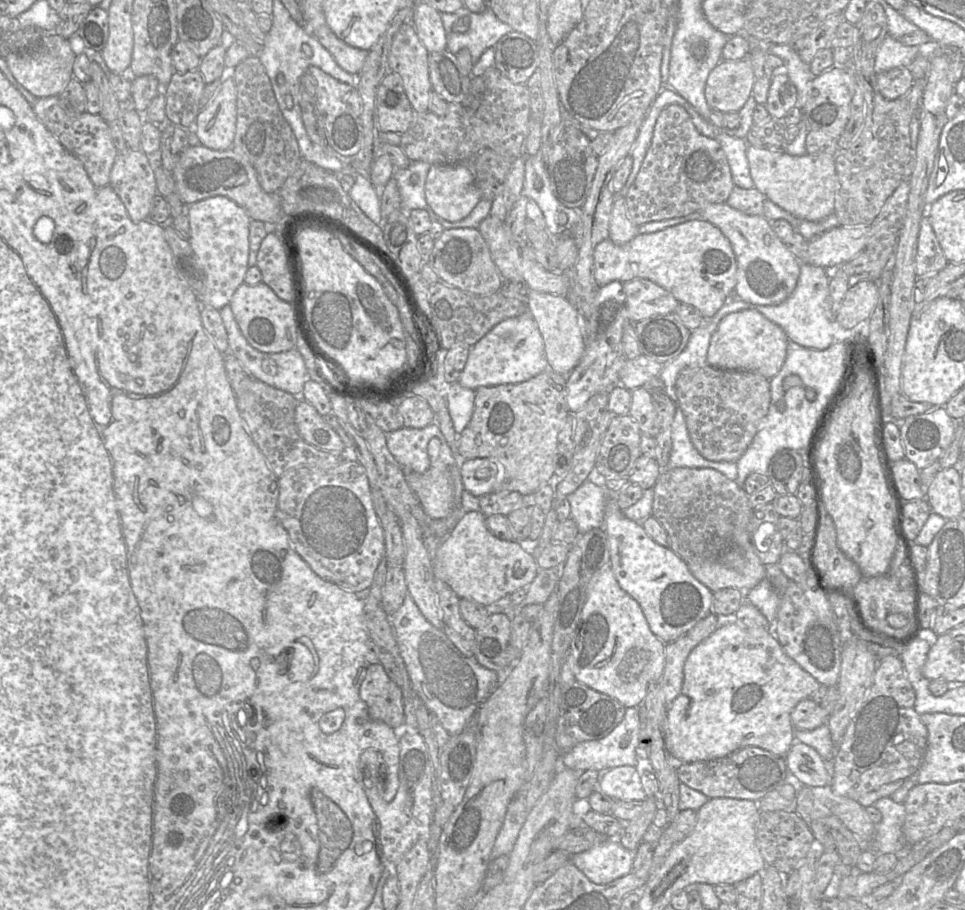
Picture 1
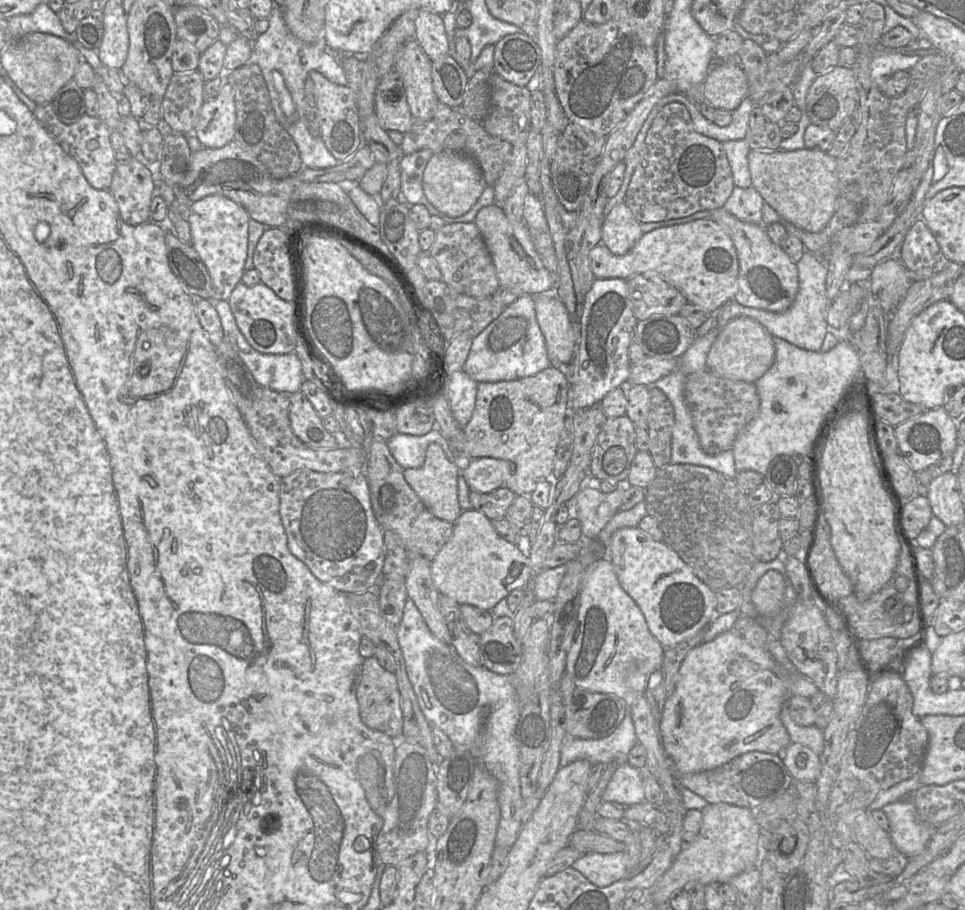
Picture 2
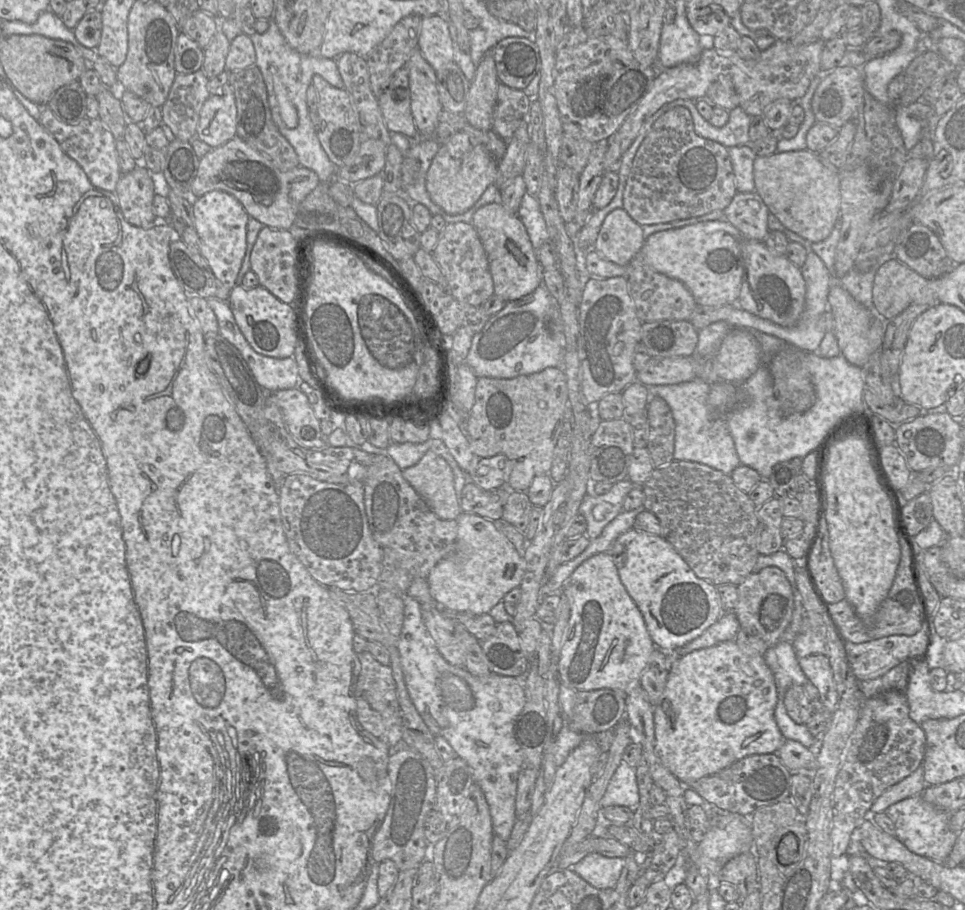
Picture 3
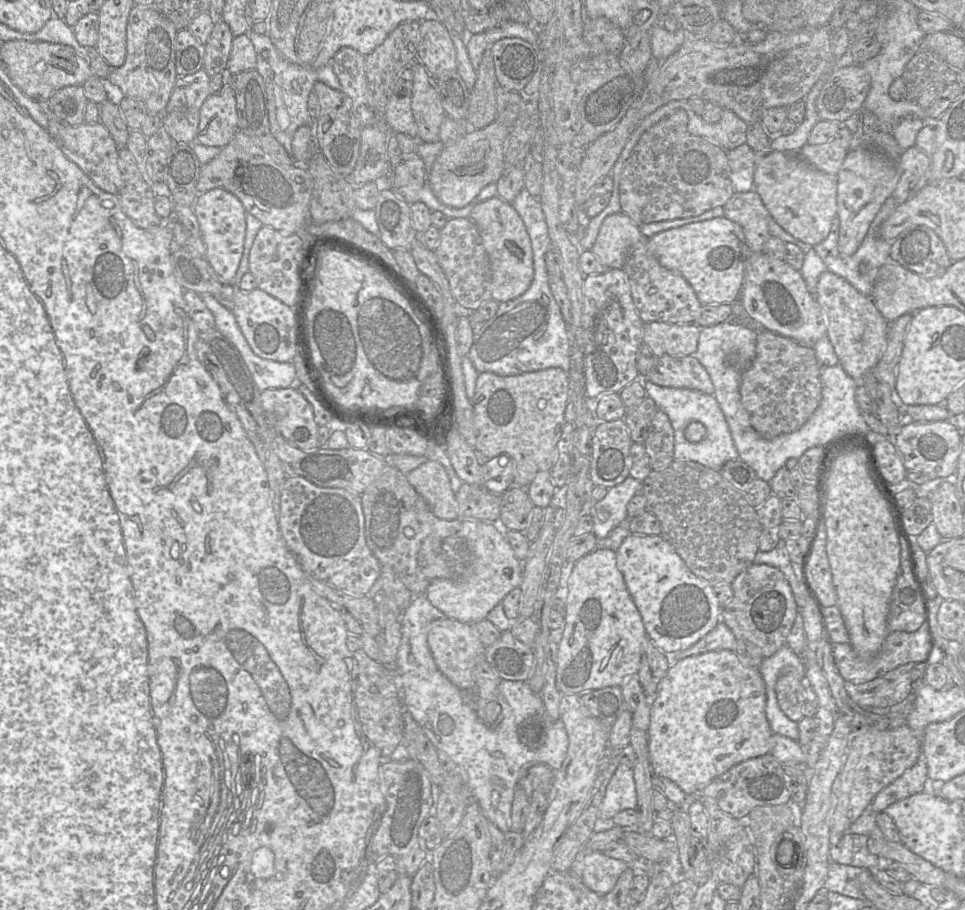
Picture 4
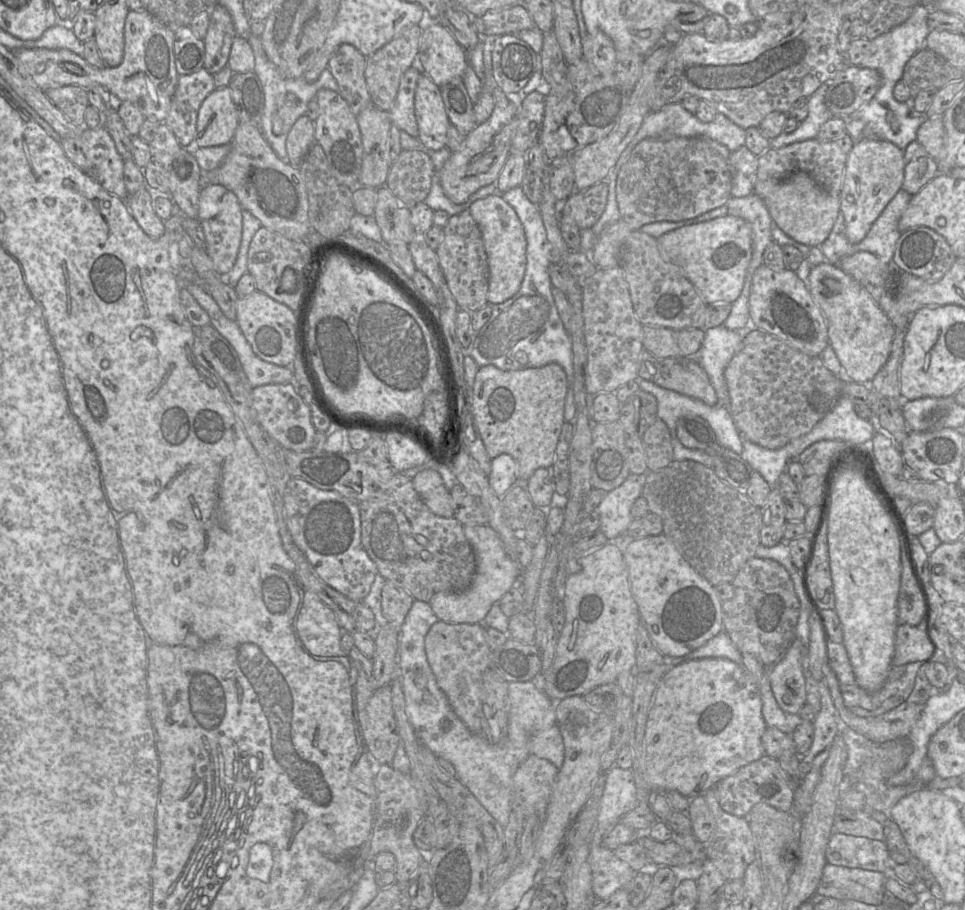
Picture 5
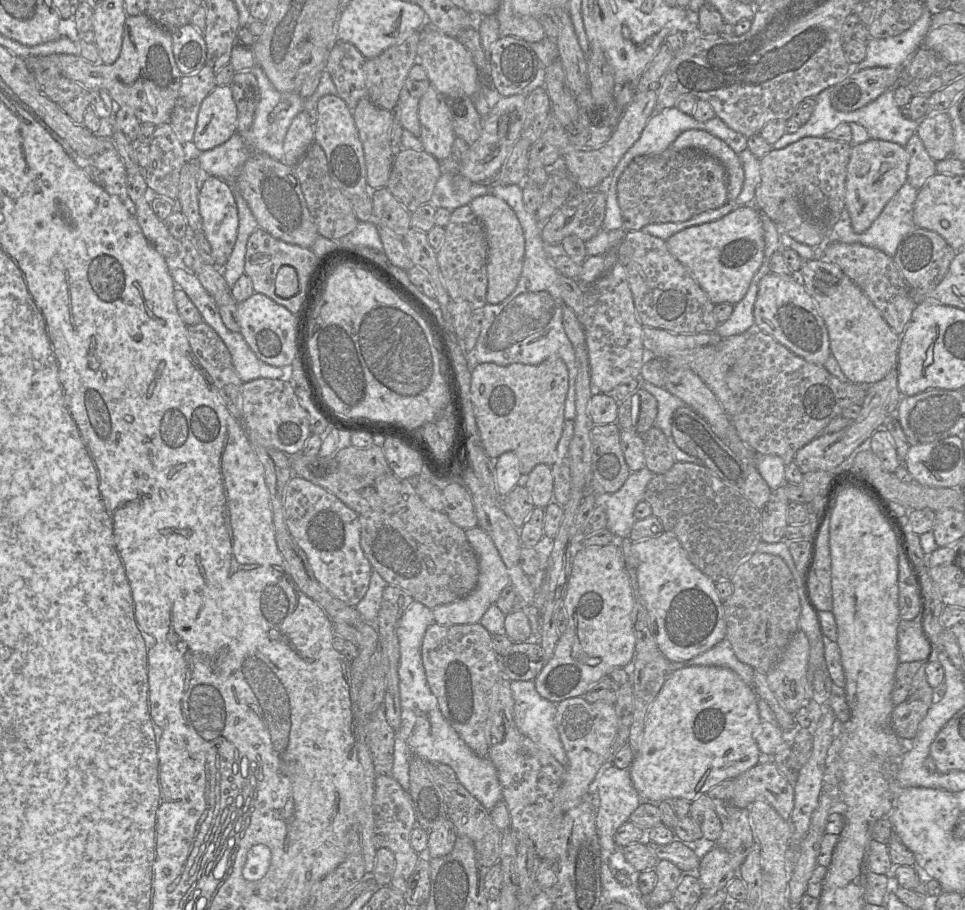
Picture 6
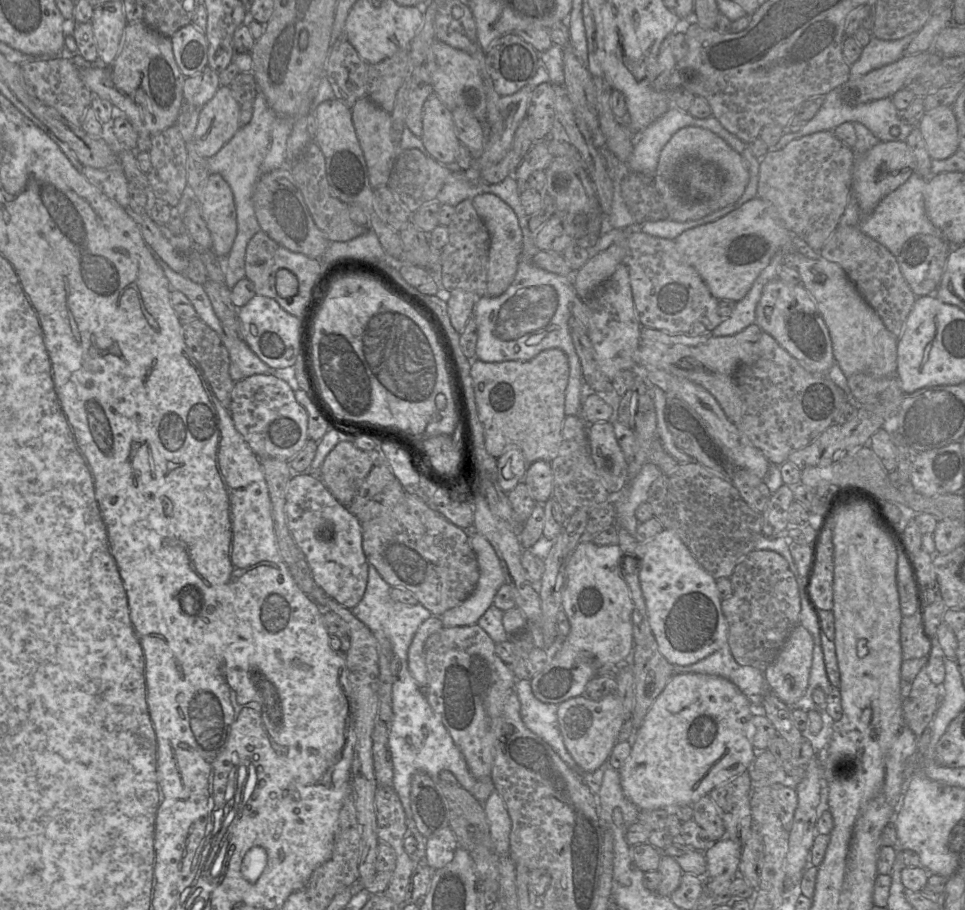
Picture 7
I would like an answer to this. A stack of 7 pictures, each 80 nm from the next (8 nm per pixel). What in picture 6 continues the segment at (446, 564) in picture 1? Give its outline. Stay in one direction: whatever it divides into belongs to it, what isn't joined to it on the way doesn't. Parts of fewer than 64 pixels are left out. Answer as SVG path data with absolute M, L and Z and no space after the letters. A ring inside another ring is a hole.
M480 527L464 529L469 544L475 551L479 563L479 576L476 588L466 597L432 609L434 623L459 625L479 623L488 608L495 604L501 591L510 584L507 568L490 536Z

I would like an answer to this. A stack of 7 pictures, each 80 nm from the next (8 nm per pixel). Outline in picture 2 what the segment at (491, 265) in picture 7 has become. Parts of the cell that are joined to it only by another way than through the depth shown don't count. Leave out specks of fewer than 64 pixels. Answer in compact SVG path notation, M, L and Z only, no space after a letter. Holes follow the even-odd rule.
M493 203L478 211L474 223L487 244L500 286L518 295L537 296L555 292L558 276L554 277L544 267L532 242L531 232L523 221L510 220L503 208Z

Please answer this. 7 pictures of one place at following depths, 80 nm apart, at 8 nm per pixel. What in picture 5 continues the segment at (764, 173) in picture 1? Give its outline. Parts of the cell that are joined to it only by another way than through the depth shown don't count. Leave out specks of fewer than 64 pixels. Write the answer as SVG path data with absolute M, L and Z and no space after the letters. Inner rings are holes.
M797 171L775 185L762 200L773 225L776 224L793 240L809 247L819 246L826 240L840 212L840 196L831 195L803 171Z

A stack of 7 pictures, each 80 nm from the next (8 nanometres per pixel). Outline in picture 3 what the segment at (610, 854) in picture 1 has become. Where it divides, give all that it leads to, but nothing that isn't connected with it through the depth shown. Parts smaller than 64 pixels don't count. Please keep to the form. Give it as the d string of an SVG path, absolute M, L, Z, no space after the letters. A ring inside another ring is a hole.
M592 852L568 869L597 889L613 889L620 877L624 863L625 858L606 857Z

